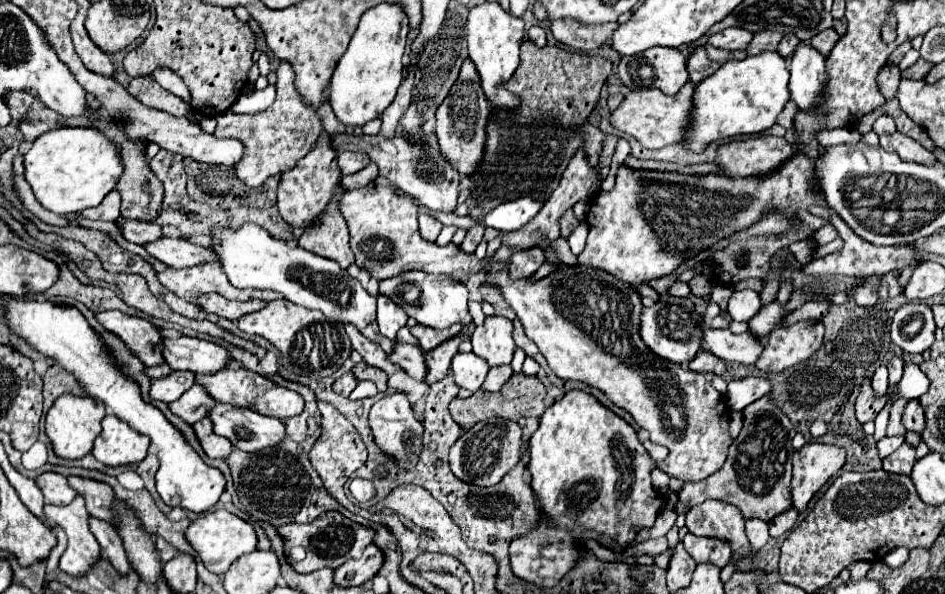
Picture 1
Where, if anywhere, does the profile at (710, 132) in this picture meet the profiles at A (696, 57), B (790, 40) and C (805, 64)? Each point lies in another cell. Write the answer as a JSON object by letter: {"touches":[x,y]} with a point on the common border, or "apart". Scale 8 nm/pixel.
{"A":{"touches":[708,75]},"B":{"touches":[781,54]},"C":{"touches":[789,79]}}

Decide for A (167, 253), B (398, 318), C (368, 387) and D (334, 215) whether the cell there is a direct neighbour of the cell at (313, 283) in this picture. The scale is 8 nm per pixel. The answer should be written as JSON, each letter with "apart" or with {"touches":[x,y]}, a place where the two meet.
{"A":{"touches":[215,252]},"B":{"touches":[376,309]},"C":"apart","D":{"touches":[323,256]}}

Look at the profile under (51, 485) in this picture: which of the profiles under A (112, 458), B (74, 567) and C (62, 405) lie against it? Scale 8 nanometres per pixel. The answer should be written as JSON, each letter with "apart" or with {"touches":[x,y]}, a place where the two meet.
{"A":"apart","B":{"touches":[62,504]},"C":"apart"}

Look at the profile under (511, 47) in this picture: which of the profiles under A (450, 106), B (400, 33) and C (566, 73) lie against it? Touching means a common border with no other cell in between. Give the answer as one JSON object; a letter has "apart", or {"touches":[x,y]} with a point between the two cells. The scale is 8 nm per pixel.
{"A":{"touches":[480,81]},"B":"apart","C":{"touches":[507,80]}}

